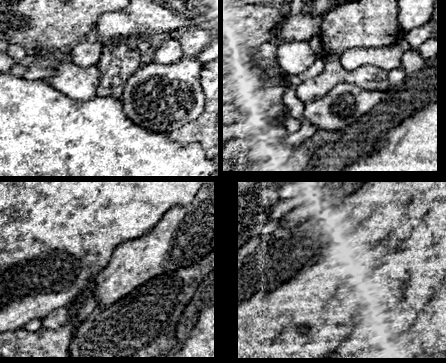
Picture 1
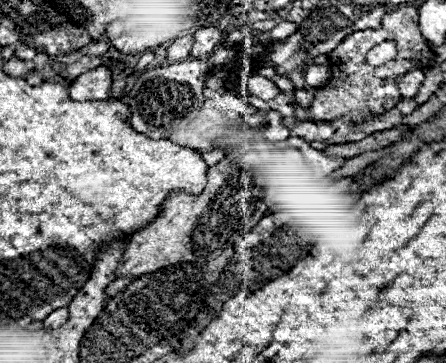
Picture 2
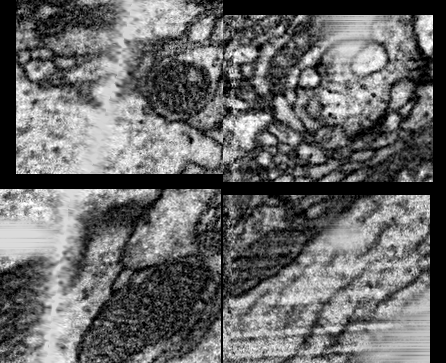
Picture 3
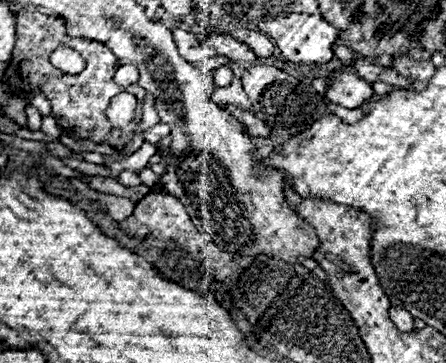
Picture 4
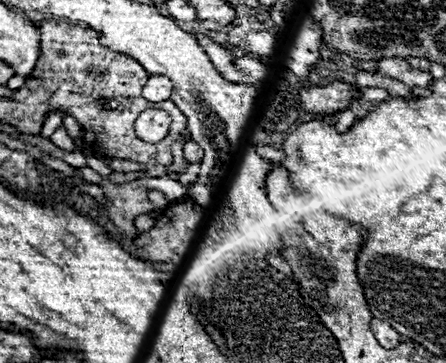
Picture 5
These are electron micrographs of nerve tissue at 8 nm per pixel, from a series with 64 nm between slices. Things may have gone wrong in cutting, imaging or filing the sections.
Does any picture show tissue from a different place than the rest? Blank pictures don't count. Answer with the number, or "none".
none

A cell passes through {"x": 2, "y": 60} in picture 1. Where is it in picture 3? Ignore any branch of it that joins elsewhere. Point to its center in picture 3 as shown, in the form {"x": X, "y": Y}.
{"x": 37, "y": 70}

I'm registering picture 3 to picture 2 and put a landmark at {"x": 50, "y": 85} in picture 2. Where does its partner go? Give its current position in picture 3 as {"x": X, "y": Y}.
{"x": 64, "y": 85}

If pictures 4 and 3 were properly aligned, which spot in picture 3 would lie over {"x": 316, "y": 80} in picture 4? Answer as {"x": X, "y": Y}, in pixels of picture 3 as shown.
{"x": 148, "y": 63}

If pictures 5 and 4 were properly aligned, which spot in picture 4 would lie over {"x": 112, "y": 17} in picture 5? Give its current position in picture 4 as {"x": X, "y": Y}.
{"x": 83, "y": 5}

